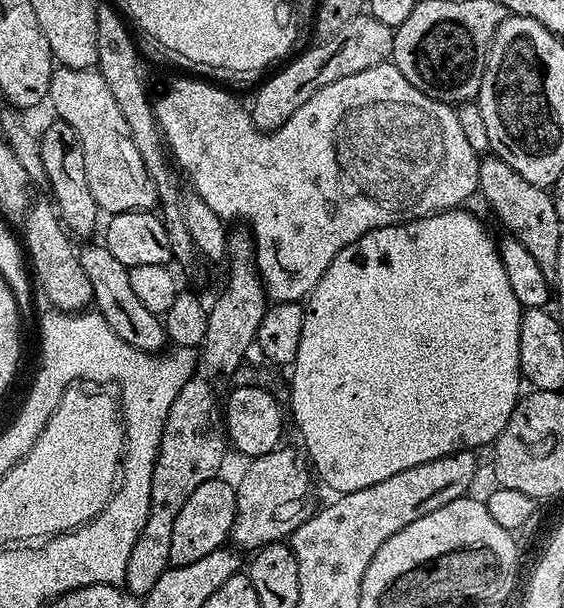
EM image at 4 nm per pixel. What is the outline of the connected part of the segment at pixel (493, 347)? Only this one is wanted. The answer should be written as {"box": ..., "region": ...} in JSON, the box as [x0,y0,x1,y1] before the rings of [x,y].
{"box":[289,207,524,493],"region":[[[462,207],[450,208],[447,212],[406,220],[404,224],[390,224],[369,230],[369,234],[345,246],[345,250],[341,250],[341,254],[329,262],[329,270],[325,270],[321,282],[317,282],[310,296],[306,297],[301,346],[297,346],[297,358],[290,369],[289,416],[295,419],[299,427],[299,436],[307,447],[305,456],[314,475],[318,479],[320,476],[332,488],[332,493],[365,490],[365,486],[377,486],[377,482],[385,482],[385,478],[393,478],[393,474],[401,474],[401,470],[409,470],[421,462],[433,462],[437,458],[452,456],[455,452],[480,450],[486,444],[487,447],[494,445],[521,399],[519,343],[524,307],[517,302],[513,286],[509,286],[509,274],[505,274],[497,240],[487,233],[486,226],[473,213],[463,211],[467,210]]]}

